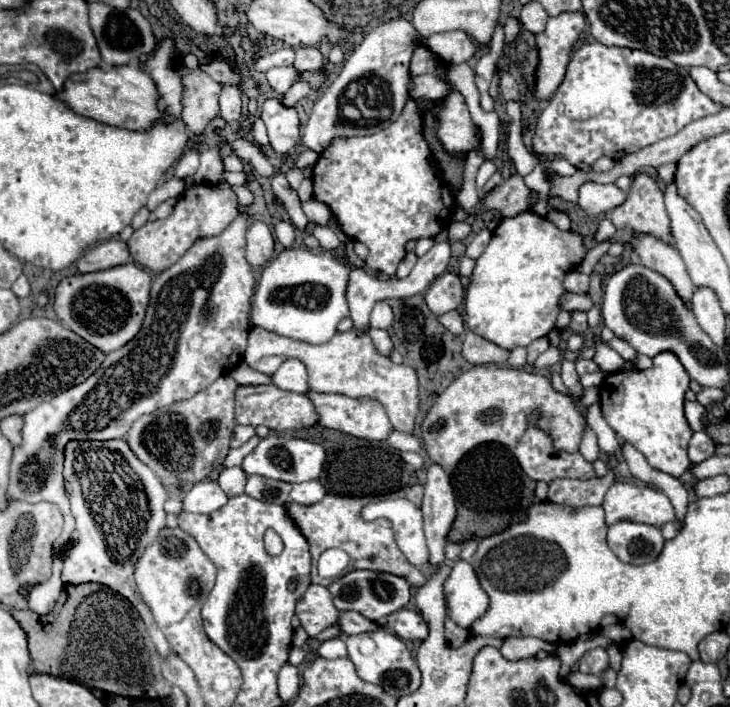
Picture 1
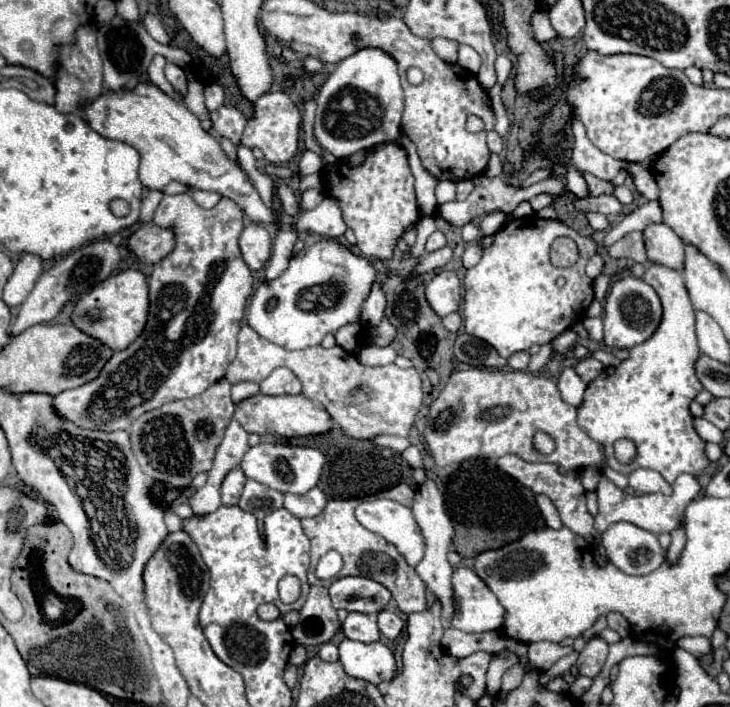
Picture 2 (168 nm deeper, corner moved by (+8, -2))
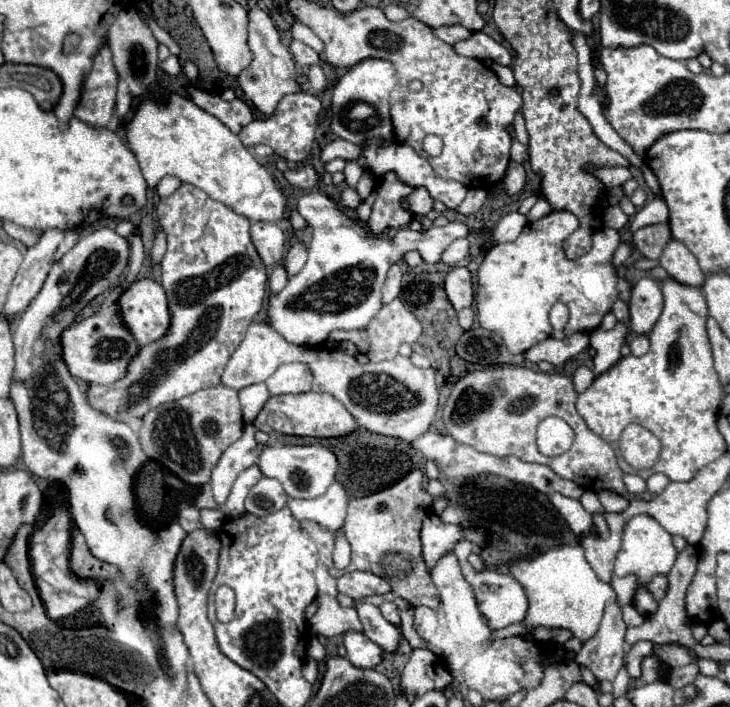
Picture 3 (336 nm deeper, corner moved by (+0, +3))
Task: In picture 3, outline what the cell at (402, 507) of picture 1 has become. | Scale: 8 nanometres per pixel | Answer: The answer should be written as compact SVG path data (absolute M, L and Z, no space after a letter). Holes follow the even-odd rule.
M425 516L421 526L421 544L423 544L423 560L427 568L433 568L433 564L459 540L471 540L475 544L485 544L485 532L477 532L475 528L459 528L453 524L441 522L439 516Z

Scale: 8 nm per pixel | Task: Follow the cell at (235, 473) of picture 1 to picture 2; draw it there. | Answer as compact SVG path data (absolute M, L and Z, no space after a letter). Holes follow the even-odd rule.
M235 467L235 469L229 471L229 475L225 477L225 481L223 481L223 485L221 485L221 499L223 499L223 505L237 505L245 481L247 481L247 477L245 477L243 469Z

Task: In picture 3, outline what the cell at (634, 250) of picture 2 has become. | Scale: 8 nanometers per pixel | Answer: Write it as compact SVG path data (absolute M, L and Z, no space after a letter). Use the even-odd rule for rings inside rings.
M653 224L639 228L633 232L633 246L649 260L657 260L661 256L663 246L671 240L671 232L667 224Z

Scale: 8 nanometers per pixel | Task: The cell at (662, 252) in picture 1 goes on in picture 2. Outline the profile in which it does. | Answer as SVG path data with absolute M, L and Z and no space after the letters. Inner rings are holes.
M649 263L643 275L663 305L663 317L653 337L631 347L631 357L615 367L605 367L601 375L585 389L583 401L577 407L579 427L605 449L607 465L623 475L633 469L653 469L673 483L681 473L701 473L709 465L705 441L693 429L689 403L703 391L695 373L695 363L701 355L695 337L695 309L685 289L685 279L679 271ZM627 437L637 443L637 457L629 465L621 465L613 455L613 443Z

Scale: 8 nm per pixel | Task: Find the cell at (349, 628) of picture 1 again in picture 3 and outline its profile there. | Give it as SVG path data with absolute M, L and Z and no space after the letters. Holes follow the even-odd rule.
M359 604L357 606L357 614L359 614L359 620L363 624L363 634L373 640L375 644L379 644L385 652L393 652L401 640L401 632L397 626L389 624L381 610L373 604Z

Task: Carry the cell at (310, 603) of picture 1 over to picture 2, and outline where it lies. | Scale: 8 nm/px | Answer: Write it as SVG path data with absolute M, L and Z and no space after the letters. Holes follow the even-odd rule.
M313 585L299 613L301 619L291 631L295 643L299 645L323 645L331 641L341 629L337 609L331 605L329 591L325 587Z

